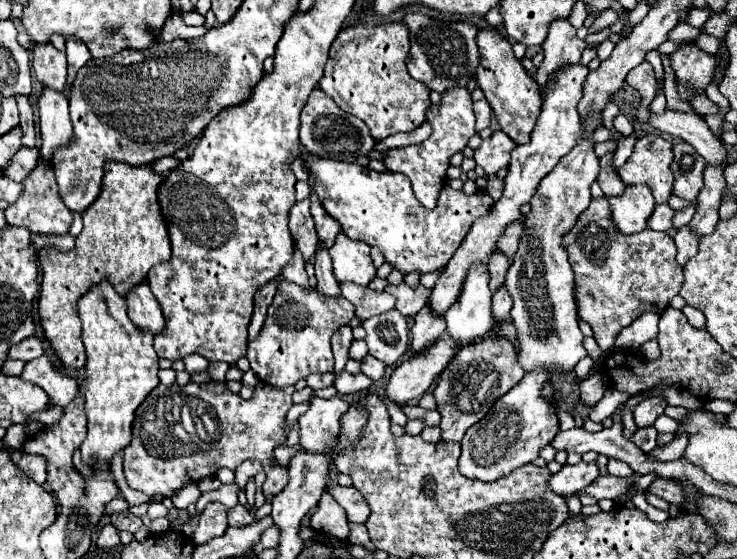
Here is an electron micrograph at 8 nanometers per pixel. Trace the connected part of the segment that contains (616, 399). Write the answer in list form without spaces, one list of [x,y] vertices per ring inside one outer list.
[[[608,389],[606,391],[606,395],[602,397],[602,401],[592,409],[592,413],[588,415],[588,419],[592,419],[592,421],[596,421],[596,423],[600,423],[602,419],[606,419],[606,417],[610,417],[616,409],[618,409],[618,405],[624,405],[628,399],[630,399],[632,395],[624,395],[622,391],[618,391],[618,389]]]

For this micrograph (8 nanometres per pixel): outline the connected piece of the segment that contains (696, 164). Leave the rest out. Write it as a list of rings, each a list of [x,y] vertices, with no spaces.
[[[678,143],[674,145],[674,161],[672,161],[672,173],[674,173],[674,187],[672,195],[678,195],[686,199],[688,203],[696,201],[702,183],[702,171],[706,167],[704,157],[690,145],[690,143]]]

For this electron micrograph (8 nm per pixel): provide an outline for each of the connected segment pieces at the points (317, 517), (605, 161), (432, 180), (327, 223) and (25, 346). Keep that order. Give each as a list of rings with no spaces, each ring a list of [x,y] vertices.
[[[322,493],[318,507],[314,509],[312,529],[326,537],[338,537],[338,539],[348,537],[346,511],[334,501],[334,497],[330,493]]]
[[[612,153],[600,157],[600,175],[598,175],[598,179],[596,179],[606,197],[608,197],[608,195],[618,195],[618,189],[620,189],[620,187],[626,187],[626,185],[620,181],[618,173],[614,171],[612,159],[614,159]]]
[[[450,87],[446,93],[442,93],[440,105],[432,105],[426,111],[426,121],[432,125],[432,135],[410,147],[400,147],[400,149],[388,149],[382,155],[382,163],[386,165],[388,171],[392,173],[402,173],[410,179],[412,189],[416,199],[426,207],[434,209],[436,199],[440,195],[440,189],[446,185],[446,169],[450,167],[450,157],[458,151],[464,151],[468,145],[468,139],[476,133],[476,117],[472,111],[472,97],[468,95],[466,87]]]
[[[314,191],[310,195],[310,201],[312,201],[312,217],[316,221],[316,231],[320,235],[320,241],[324,243],[324,247],[332,247],[336,235],[340,233],[340,223],[336,223],[332,217],[326,215],[326,211],[320,207],[320,201],[316,199]]]
[[[28,337],[10,351],[10,359],[22,359],[22,361],[32,361],[40,355],[44,355],[44,345],[38,337]]]

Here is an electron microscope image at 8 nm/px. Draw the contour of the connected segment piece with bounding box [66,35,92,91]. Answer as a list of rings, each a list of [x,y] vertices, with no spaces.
[[[68,35],[66,37],[66,55],[68,55],[68,85],[66,85],[66,91],[70,89],[70,83],[72,79],[76,77],[76,71],[92,57],[88,47],[82,43],[82,39],[74,37],[74,35]]]

